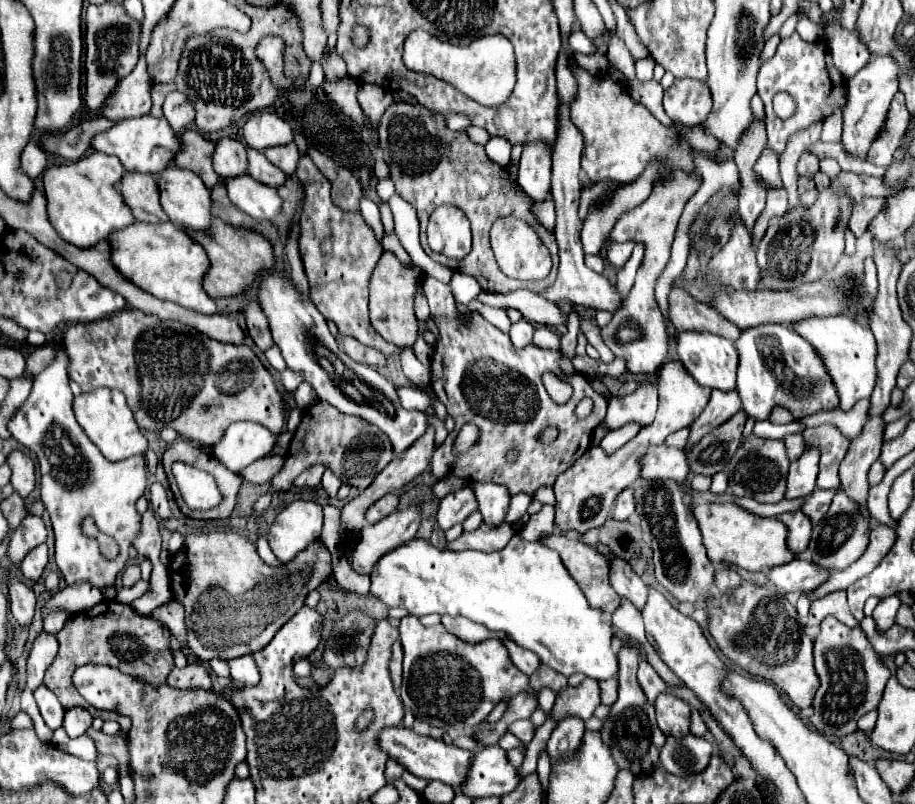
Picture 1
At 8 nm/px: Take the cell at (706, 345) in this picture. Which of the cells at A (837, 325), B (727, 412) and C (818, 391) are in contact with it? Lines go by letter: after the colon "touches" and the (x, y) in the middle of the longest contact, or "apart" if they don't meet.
A: apart
B: touches (722, 391)
C: touches (737, 365)

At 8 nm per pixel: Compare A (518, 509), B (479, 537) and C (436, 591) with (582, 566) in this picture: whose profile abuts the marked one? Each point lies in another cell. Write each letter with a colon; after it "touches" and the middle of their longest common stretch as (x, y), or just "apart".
A: apart
B: apart
C: touches (571, 576)

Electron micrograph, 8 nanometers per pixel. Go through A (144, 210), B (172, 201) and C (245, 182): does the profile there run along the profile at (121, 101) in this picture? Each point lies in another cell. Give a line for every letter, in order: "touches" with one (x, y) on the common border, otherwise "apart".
A: apart
B: apart
C: apart

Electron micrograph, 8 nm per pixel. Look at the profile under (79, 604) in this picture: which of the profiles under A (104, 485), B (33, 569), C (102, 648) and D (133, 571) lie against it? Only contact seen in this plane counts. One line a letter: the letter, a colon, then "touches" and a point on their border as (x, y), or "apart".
A: touches (89, 583)
B: apart
C: touches (89, 608)
D: apart

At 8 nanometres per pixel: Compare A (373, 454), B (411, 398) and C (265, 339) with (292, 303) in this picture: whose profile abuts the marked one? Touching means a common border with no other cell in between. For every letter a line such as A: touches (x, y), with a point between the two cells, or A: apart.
A: touches (361, 419)
B: touches (404, 407)
C: touches (267, 321)

